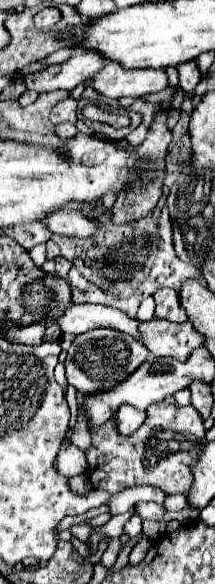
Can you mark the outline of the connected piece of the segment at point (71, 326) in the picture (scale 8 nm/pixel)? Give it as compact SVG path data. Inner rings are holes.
M71 304L63 312L63 318L59 318L57 322L61 332L69 332L75 336L95 328L113 328L139 338L137 324L137 318L129 318L125 312L101 304Z

